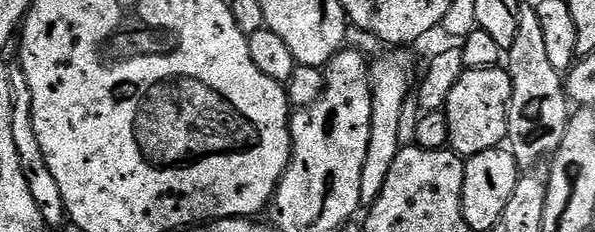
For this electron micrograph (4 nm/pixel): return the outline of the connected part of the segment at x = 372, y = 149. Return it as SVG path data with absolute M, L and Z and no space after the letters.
M394 49L391 55L383 54L381 57L383 59L373 60L371 69L370 69L370 77L372 80L372 86L374 89L374 104L372 105L372 137L368 141L368 157L364 161L364 177L360 177L360 197L362 198L362 207L368 209L371 207L376 201L376 197L380 197L380 189L384 189L384 181L388 181L388 172L392 170L392 161L396 161L396 157L398 156L400 148L403 146L404 140L402 140L402 114L405 113L406 107L406 98L411 98L412 95L412 83L410 87L410 55L409 50L406 49Z

